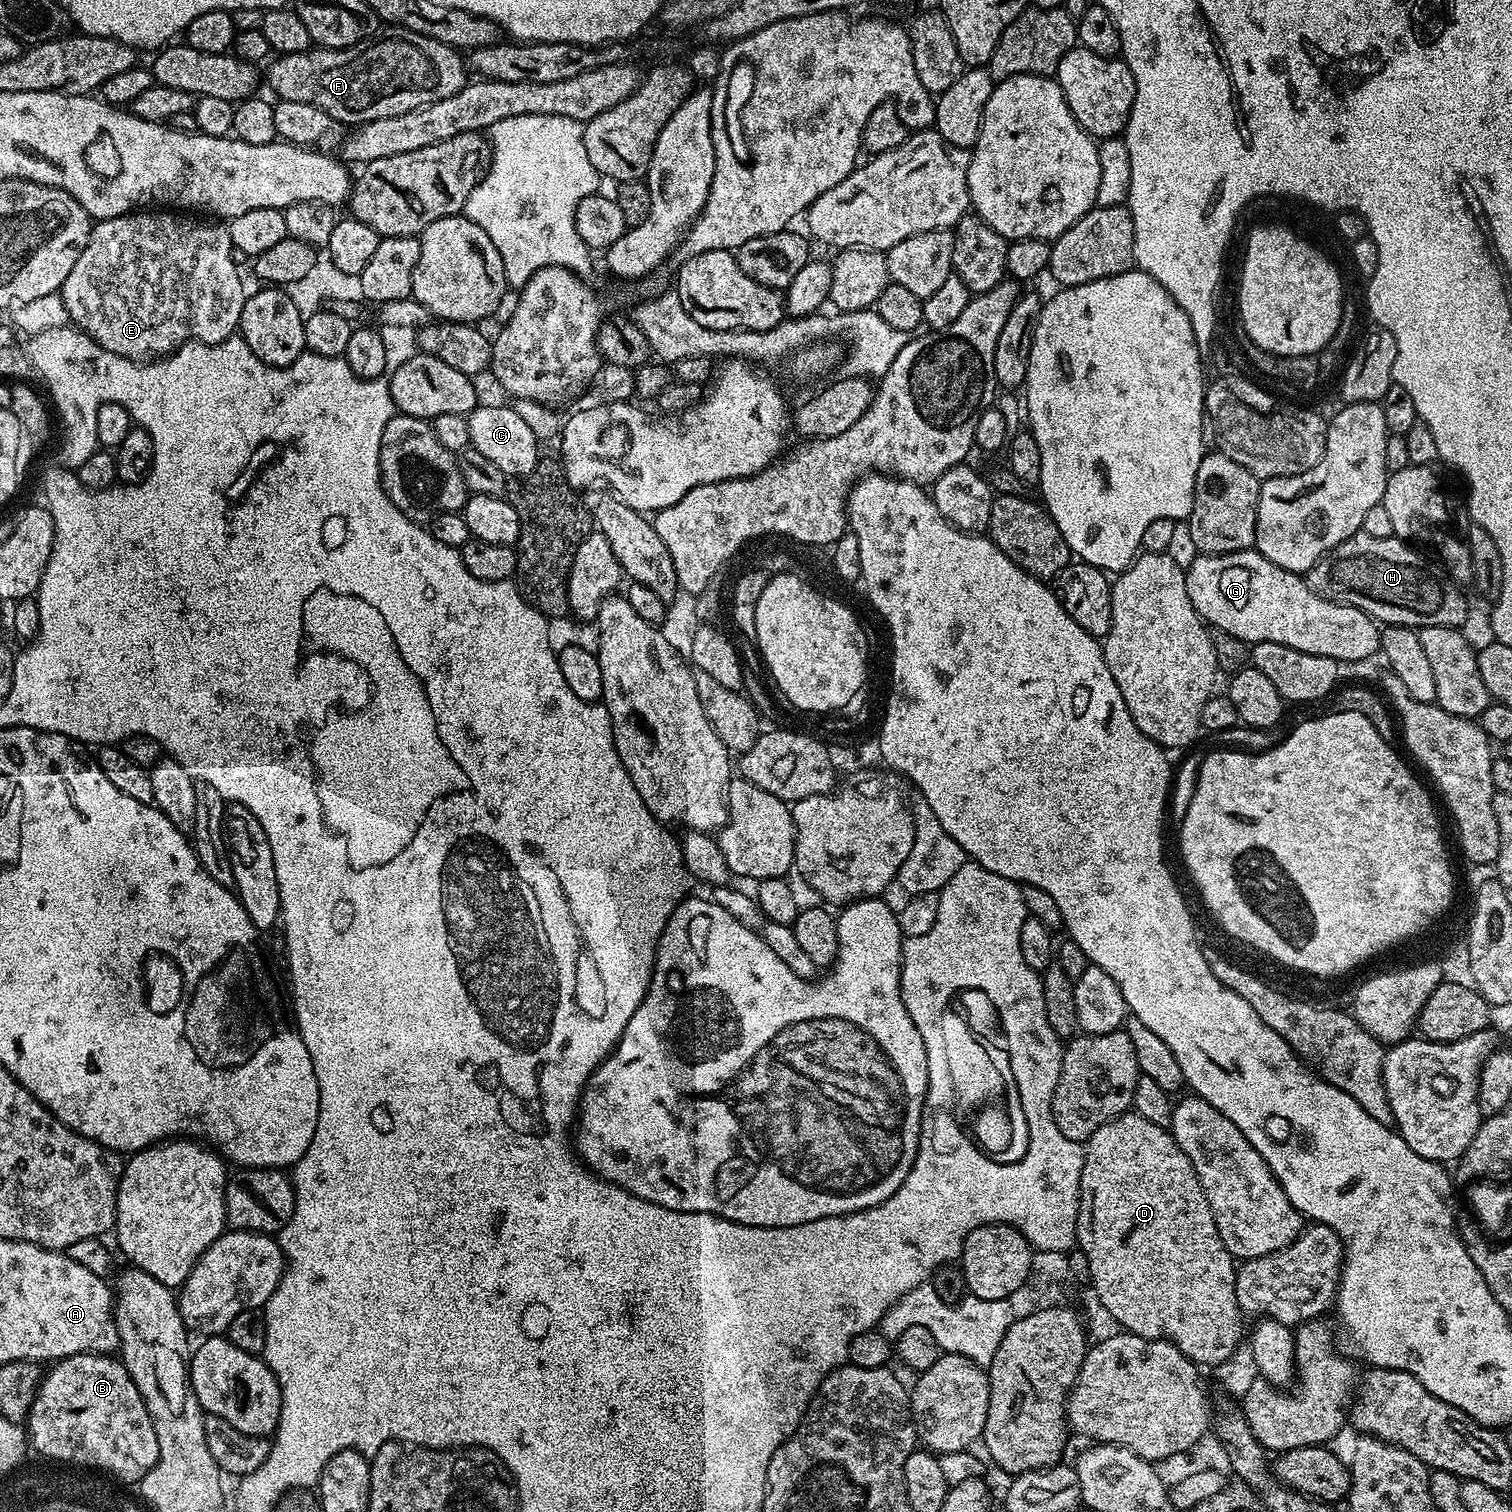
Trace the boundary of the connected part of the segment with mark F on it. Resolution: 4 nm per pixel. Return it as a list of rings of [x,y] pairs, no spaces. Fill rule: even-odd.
[[[391,26],[377,31],[374,36],[367,36],[365,40],[349,48],[313,46],[306,52],[277,55],[275,59],[267,65],[268,88],[273,92],[273,97],[318,106],[318,110],[330,114],[332,120],[344,126],[359,126],[378,118],[394,118],[394,114],[406,114],[406,110],[418,110],[442,98],[450,98],[450,94],[458,94],[458,90],[462,90],[470,80],[469,65],[457,49],[434,38]]]

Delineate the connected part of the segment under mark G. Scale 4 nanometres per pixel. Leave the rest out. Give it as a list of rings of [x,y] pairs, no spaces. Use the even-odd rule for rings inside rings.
[[[1255,550],[1227,552],[1224,556],[1196,555],[1184,577],[1186,594],[1190,594],[1190,602],[1201,620],[1215,631],[1230,634],[1249,646],[1258,642],[1282,642],[1282,646],[1294,646],[1294,650],[1302,650],[1302,654],[1322,654],[1322,658],[1334,658],[1337,662],[1368,660],[1380,652],[1382,628],[1371,616],[1354,606],[1322,598],[1310,590],[1303,575],[1274,566],[1270,558]]]

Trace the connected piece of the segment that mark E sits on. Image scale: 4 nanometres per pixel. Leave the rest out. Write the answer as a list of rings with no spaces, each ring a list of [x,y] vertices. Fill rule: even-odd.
[[[137,210],[129,212],[126,216],[115,216],[109,220],[95,221],[90,238],[86,242],[86,250],[82,250],[78,262],[74,262],[74,270],[70,270],[66,282],[58,293],[66,308],[69,321],[81,332],[86,333],[91,340],[98,342],[98,346],[110,350],[110,354],[114,354],[117,358],[130,358],[141,362],[166,357],[189,341],[198,344],[220,344],[227,340],[240,327],[240,315],[246,299],[240,281],[242,272],[240,268],[236,269],[237,257],[234,255],[227,223],[208,222],[212,224],[203,224],[200,220],[203,219],[193,218],[188,214],[177,214],[172,210]]]

